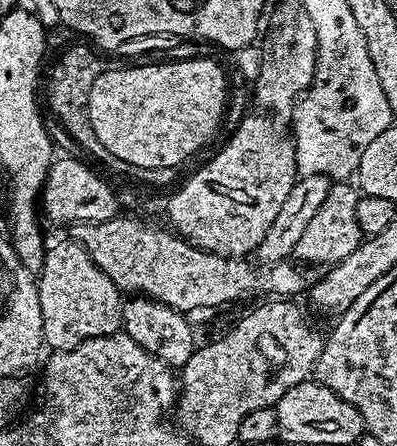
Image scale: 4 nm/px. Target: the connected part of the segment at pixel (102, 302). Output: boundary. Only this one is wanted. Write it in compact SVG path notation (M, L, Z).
M74 241L55 244L52 242L43 259L43 267L37 272L37 282L41 301L43 342L51 351L68 351L87 339L113 335L122 328L124 300L121 298L121 292L81 244Z

